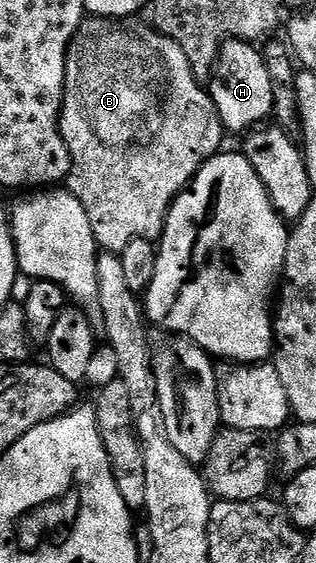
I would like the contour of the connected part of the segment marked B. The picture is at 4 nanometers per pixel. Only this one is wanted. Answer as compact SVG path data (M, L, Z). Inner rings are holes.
M87 16L86 20L76 31L72 43L66 52L66 83L64 99L62 100L62 116L58 119L58 126L62 132L64 143L70 152L70 175L66 178L65 188L88 211L88 223L92 223L92 235L96 239L99 250L107 253L121 254L132 239L148 239L157 242L166 229L166 217L170 214L170 207L174 198L183 193L190 184L190 180L206 166L206 161L212 159L223 148L222 120L214 106L214 100L204 88L203 82L194 74L192 63L188 55L168 35L155 29L149 20L138 21L137 16L132 17L95 17Z

